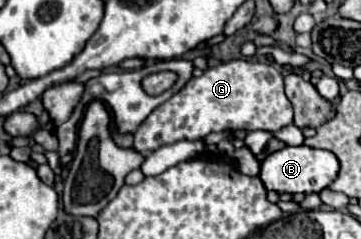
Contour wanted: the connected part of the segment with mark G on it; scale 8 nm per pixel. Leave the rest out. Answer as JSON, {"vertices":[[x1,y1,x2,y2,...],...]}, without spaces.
{"vertices":[[236,59,206,69,202,77,192,77,178,93,156,107,156,111,152,111,136,129,134,151,146,155,162,145,170,145,180,139,200,139,212,131,224,129,262,129,276,133,292,123,292,115,292,103,284,95,282,73,268,63]]}

